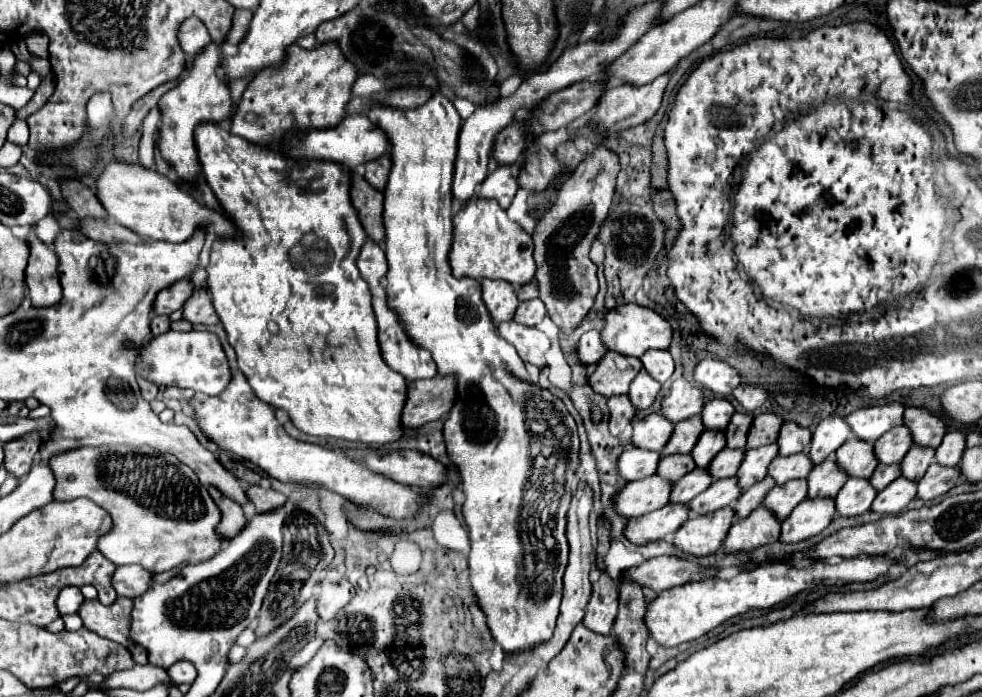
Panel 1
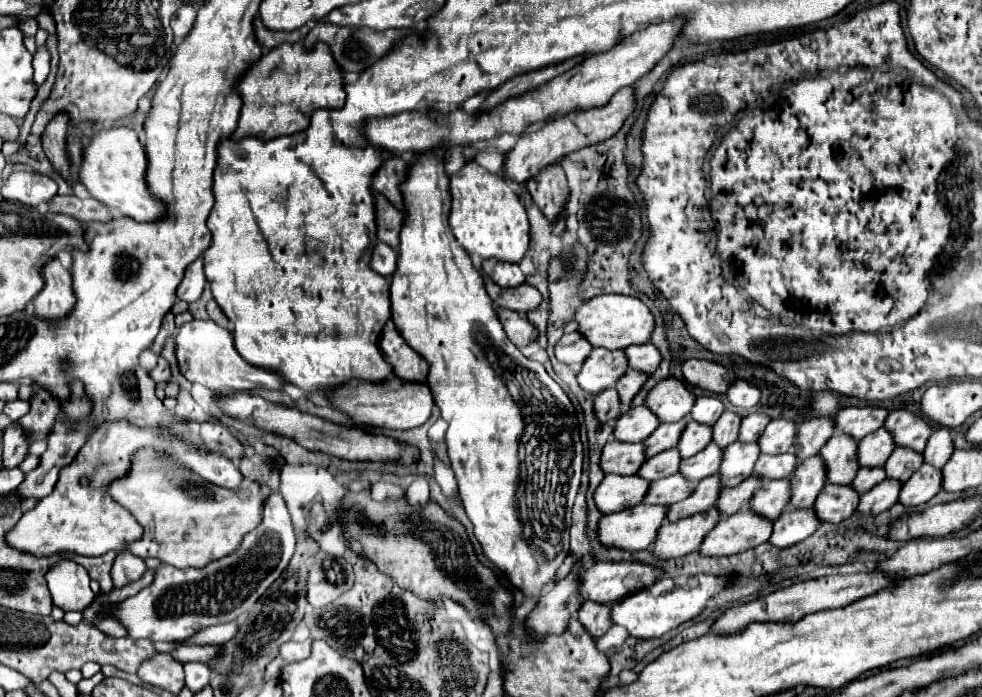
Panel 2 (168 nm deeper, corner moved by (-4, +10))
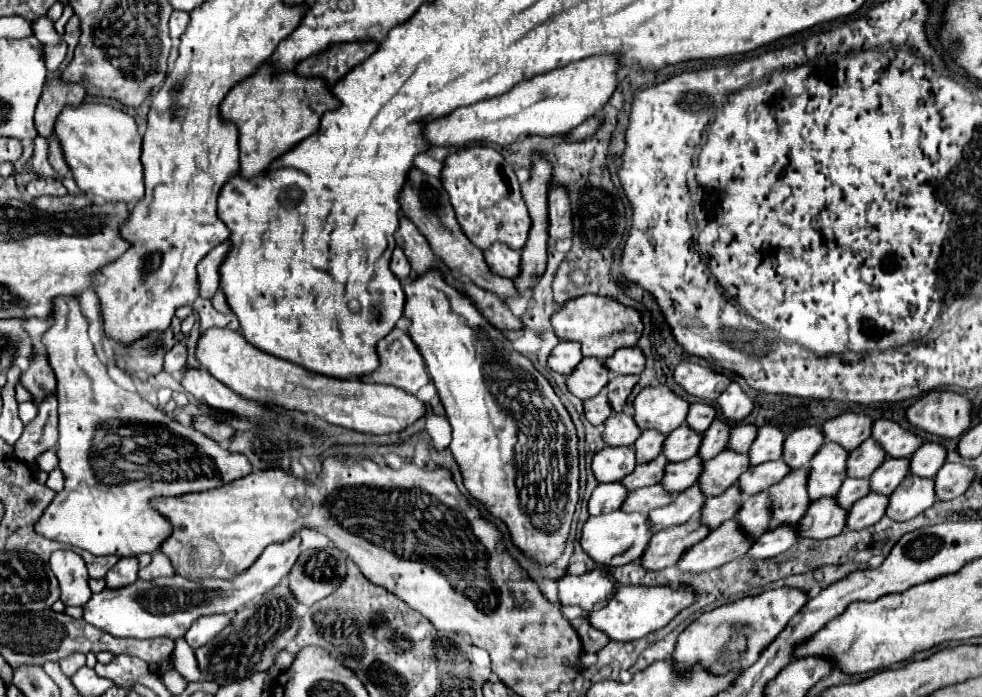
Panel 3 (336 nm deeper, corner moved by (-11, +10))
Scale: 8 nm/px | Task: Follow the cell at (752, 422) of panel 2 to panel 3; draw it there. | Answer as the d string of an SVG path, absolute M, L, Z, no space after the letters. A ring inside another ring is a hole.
M754 425L732 427L732 433L730 433L730 439L728 439L726 449L736 451L736 453L748 453L748 447L752 445L752 441L756 437L756 431L758 429Z

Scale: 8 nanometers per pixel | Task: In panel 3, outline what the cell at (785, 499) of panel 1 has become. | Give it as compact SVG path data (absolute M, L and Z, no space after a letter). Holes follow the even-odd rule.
M758 493L748 497L738 515L736 515L738 525L744 529L744 533L748 533L748 537L758 539L762 533L766 533L772 525L772 515L768 513L768 497L766 493Z

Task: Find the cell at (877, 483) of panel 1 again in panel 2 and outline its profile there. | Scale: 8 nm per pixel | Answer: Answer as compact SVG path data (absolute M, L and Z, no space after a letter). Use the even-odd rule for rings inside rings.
M877 467L877 469L859 469L857 477L853 479L853 487L859 493L865 493L883 479L885 479L885 469L881 469L881 467Z

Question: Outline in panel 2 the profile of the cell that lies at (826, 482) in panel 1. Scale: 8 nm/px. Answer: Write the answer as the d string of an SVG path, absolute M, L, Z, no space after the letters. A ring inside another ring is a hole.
M819 455L801 461L791 479L791 505L793 507L813 507L819 491L825 487L825 461Z

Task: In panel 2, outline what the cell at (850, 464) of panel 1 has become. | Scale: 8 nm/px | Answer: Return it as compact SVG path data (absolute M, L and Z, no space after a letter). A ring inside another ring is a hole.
M835 433L827 445L821 449L821 457L827 463L827 479L831 483L851 483L857 475L857 445L859 441L853 441L845 437L845 433Z

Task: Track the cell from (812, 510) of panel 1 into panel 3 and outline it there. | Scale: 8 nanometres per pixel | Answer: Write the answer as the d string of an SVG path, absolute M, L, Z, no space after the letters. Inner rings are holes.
M776 525L768 533L764 533L760 539L752 543L752 549L748 549L748 557L752 559L770 559L790 549L790 545L796 543L796 531L792 527Z

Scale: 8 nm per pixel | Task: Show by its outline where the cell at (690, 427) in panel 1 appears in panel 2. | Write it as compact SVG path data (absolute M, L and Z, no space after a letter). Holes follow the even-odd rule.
M687 419L685 421L677 421L677 423L663 423L663 425L659 425L655 429L653 437L647 437L643 441L645 455L653 457L653 455L657 455L661 451L677 447L677 441L681 439L681 429L685 429L685 425L687 425Z

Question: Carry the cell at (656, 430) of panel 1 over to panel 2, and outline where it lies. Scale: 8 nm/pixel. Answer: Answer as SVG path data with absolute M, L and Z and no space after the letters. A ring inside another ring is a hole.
M645 405L631 407L617 419L613 435L617 441L639 443L645 441L659 425L661 421L657 421L657 417L653 417L653 413L649 413Z

